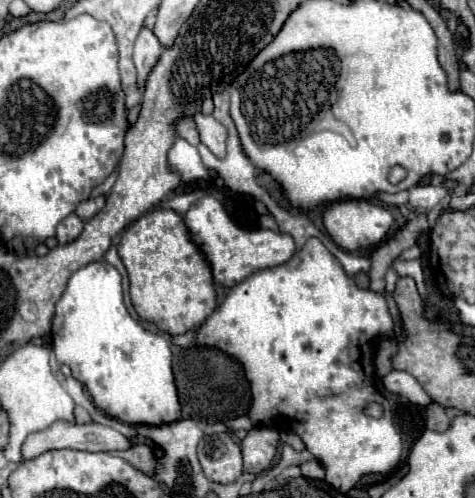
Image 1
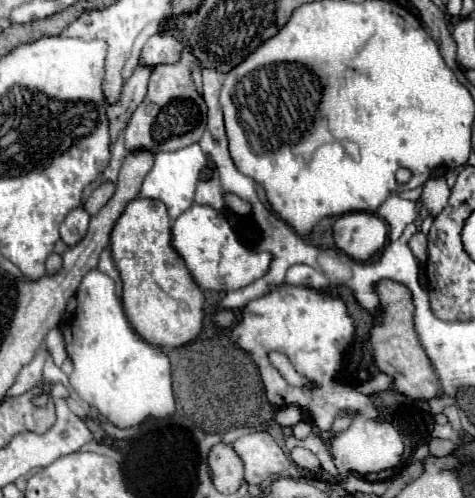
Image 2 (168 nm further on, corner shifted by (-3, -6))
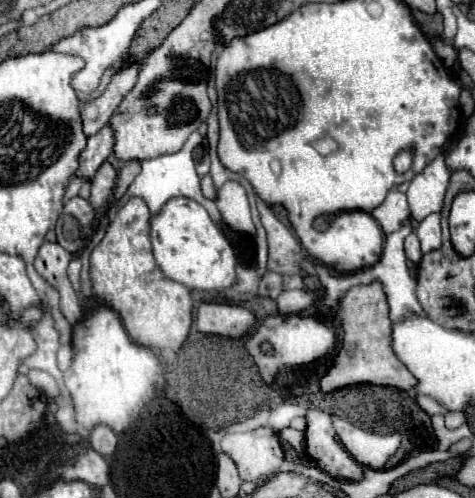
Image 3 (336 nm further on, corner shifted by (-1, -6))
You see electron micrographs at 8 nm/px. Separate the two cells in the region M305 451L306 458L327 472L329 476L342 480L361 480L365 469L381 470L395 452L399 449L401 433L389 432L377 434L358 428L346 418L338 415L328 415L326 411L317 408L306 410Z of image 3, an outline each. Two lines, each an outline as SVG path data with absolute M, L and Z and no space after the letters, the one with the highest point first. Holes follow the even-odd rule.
M308 408L306 410L306 429L305 429L305 451L306 458L311 459L314 464L327 472L329 476L342 480L357 481L361 480L365 473L365 467L358 464L350 453L344 449L342 443L337 439L337 434L331 422L331 415L326 411L317 408Z
M331 415L334 431L337 439L350 456L371 470L381 470L395 452L399 449L401 433L389 432L377 434L358 428L346 418Z

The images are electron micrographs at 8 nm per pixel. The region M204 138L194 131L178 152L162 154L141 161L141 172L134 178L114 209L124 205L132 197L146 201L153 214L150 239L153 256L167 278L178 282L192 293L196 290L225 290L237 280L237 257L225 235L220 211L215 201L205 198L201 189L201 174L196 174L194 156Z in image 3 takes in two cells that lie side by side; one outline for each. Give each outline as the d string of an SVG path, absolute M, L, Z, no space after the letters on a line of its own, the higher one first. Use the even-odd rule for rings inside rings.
M194 131L178 152L162 154L162 156L157 156L156 158L142 160L140 174L134 178L134 181L130 184L130 187L128 187L128 191L126 191L123 198L114 203L114 209L118 209L119 206L124 205L124 203L132 197L139 197L142 198L143 201L146 201L153 216L158 216L163 206L171 199L184 197L198 202L198 205L201 205L208 211L210 218L212 218L217 225L222 225L222 217L216 207L215 201L205 198L205 196L202 195L201 174L196 174L196 168L194 168L194 166L198 167L194 156L196 150L200 148L200 145L198 145L200 142L203 144L204 138L201 137L198 131Z
M173 198L163 206L150 224L153 256L167 278L178 282L192 293L196 290L225 290L237 280L237 257L225 235L225 228L217 225L208 211L188 198Z

